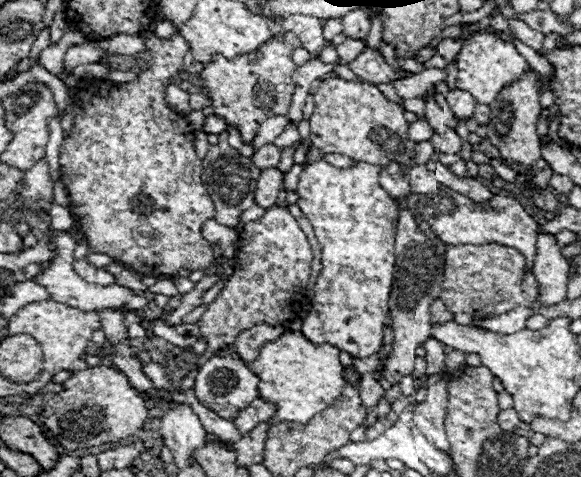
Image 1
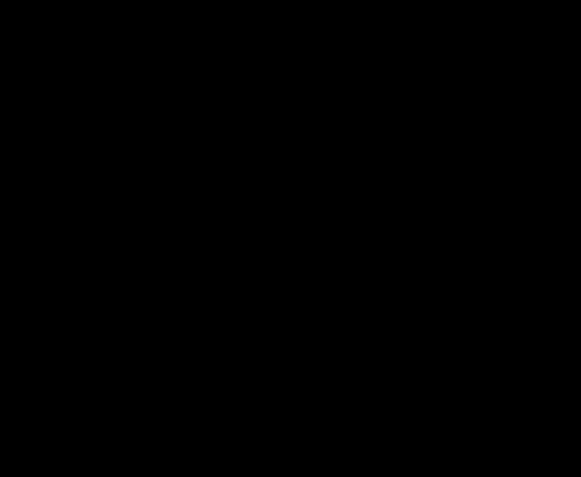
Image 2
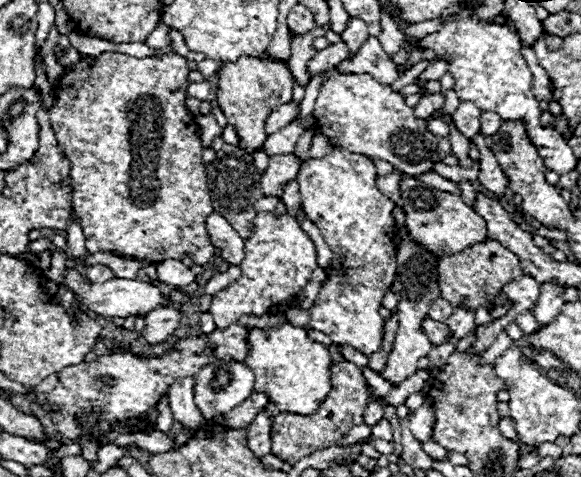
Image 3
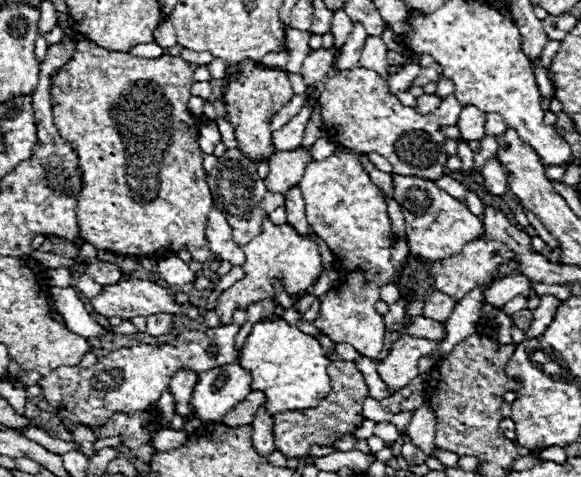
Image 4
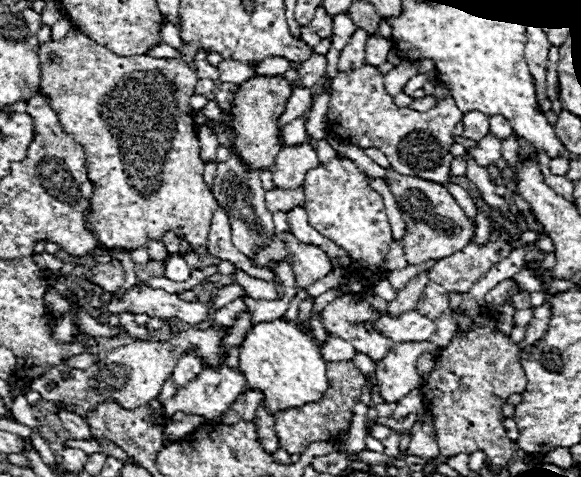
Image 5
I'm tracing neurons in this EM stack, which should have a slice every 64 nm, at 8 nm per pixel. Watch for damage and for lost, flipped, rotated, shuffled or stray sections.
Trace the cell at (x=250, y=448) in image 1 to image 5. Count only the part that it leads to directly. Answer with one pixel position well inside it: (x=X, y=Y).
(x=265, y=424)

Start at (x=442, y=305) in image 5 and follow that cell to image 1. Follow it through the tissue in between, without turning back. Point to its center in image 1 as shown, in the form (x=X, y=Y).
(x=440, y=315)

